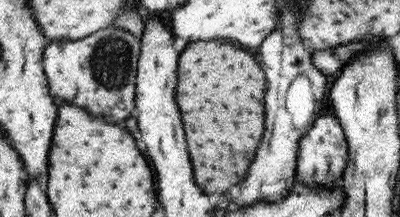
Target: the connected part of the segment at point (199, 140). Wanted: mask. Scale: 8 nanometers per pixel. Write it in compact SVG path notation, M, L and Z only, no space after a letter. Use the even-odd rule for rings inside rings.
M222 40L196 42L188 44L184 56L180 56L180 88L176 88L176 100L180 100L180 112L184 112L188 148L192 148L192 160L196 160L196 180L208 195L213 192L222 194L244 180L264 134L264 90L266 78L262 68L250 54L234 44L226 44Z

